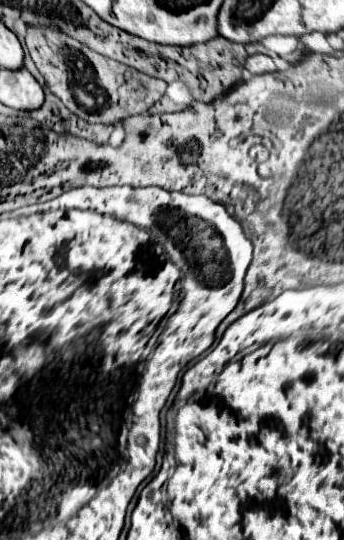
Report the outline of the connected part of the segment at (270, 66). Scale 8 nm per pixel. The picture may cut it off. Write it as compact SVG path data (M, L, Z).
M251 55L247 57L245 61L245 69L251 73L251 75L259 75L259 73L267 73L267 71L275 71L275 63L271 57L267 55Z

